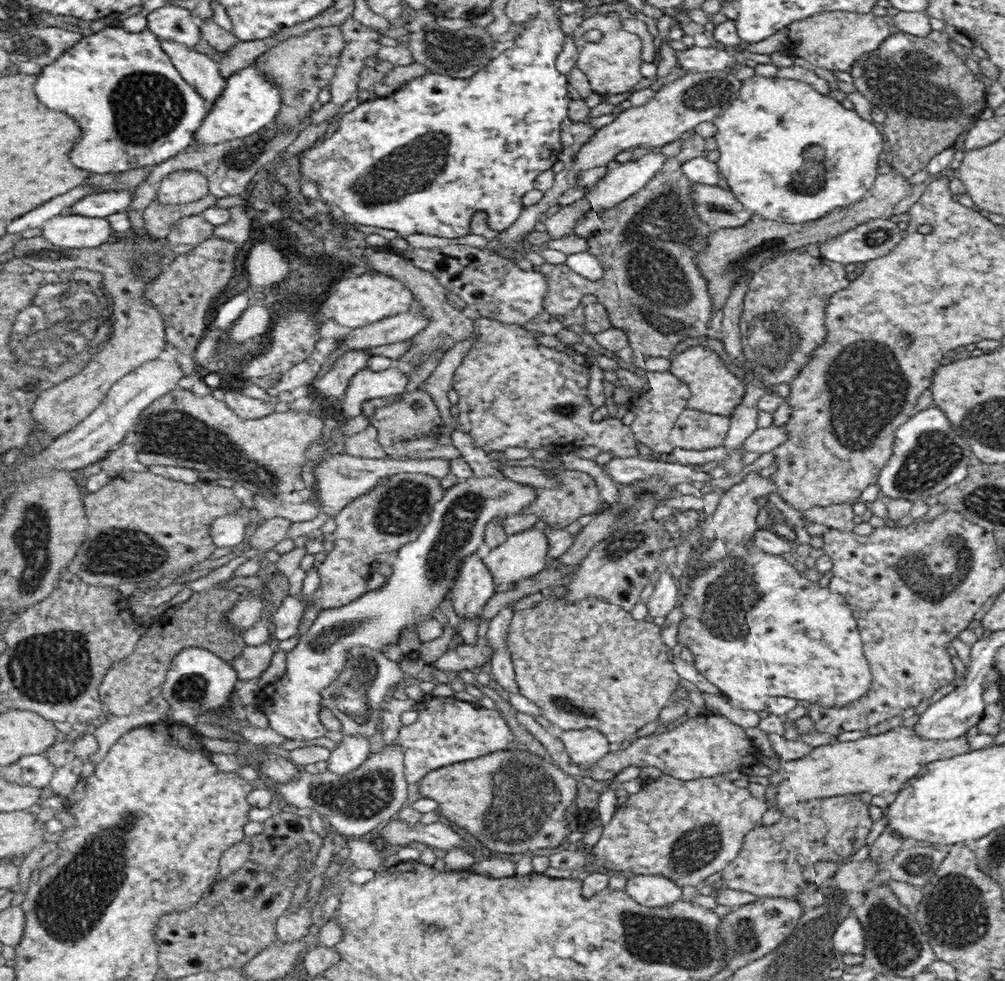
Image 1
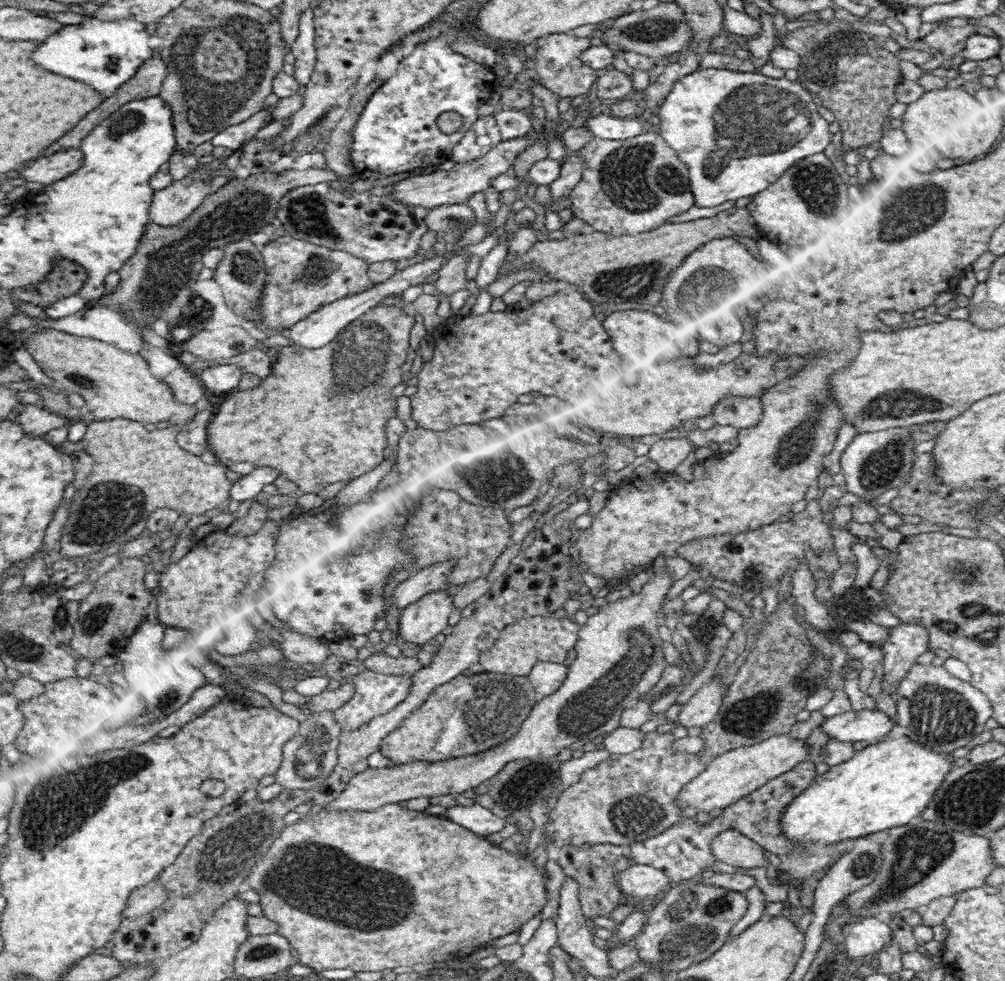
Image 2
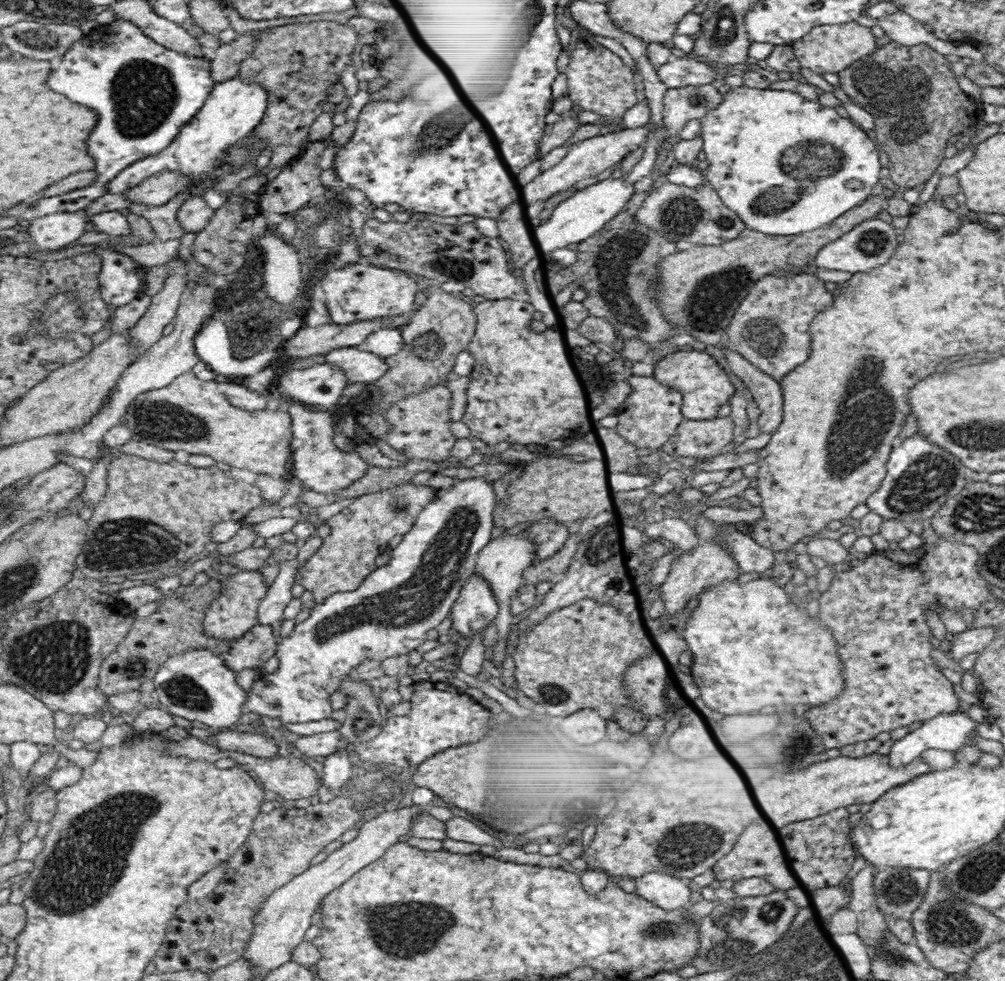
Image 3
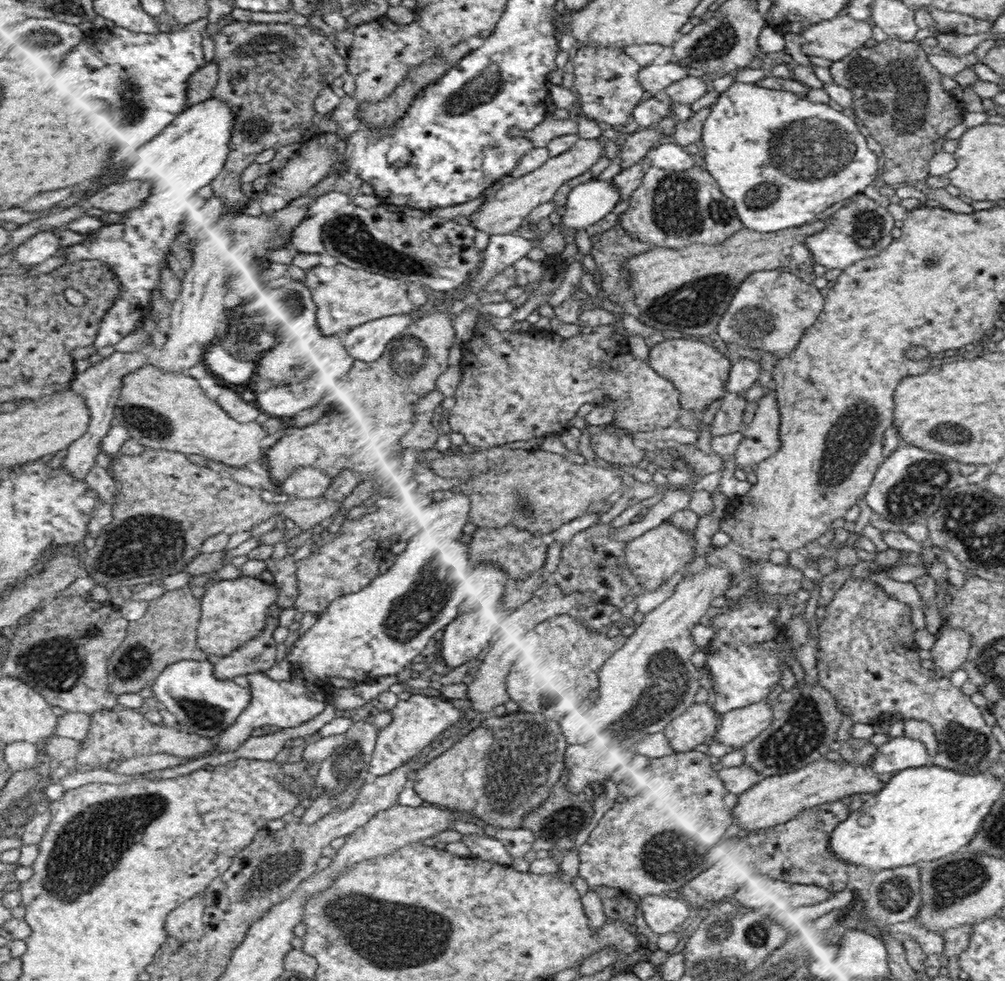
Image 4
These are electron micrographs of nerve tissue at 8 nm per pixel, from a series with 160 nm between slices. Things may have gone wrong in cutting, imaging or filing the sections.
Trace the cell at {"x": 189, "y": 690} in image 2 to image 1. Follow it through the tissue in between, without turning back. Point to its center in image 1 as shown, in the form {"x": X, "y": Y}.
{"x": 200, "y": 681}

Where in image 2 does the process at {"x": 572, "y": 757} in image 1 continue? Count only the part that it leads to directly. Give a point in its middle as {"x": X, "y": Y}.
{"x": 547, "y": 679}

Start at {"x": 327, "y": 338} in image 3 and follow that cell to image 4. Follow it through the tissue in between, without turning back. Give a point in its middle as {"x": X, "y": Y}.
{"x": 287, "y": 361}

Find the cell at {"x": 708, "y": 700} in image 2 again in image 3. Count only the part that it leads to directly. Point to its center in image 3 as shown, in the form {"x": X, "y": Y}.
{"x": 742, "y": 728}

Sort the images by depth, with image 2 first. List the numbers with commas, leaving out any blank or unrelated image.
2, 4, 3, 1

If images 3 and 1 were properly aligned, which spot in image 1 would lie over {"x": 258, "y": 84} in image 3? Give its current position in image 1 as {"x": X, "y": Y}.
{"x": 254, "y": 95}

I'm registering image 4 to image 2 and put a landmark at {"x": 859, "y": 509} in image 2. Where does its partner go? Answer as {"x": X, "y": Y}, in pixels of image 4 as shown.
{"x": 884, "y": 545}

